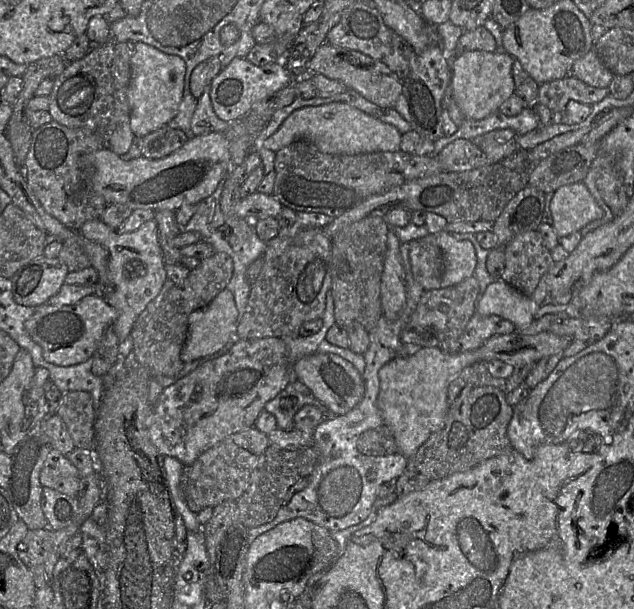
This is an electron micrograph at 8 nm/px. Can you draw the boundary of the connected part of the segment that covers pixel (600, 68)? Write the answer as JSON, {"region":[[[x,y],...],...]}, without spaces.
{"region":[[[594,48],[574,62],[571,75],[597,88],[607,88],[614,77]]]}

